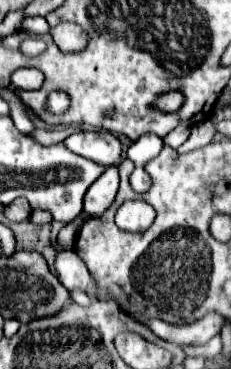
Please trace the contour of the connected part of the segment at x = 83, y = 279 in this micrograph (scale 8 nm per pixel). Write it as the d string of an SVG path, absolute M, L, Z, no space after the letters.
M68 250L68 252L60 252L56 256L56 276L58 280L68 288L68 290L74 290L74 288L80 288L84 290L86 294L96 294L96 284L92 282L92 276L88 272L88 268L84 266L84 262L80 260L80 256L74 252L74 250Z

